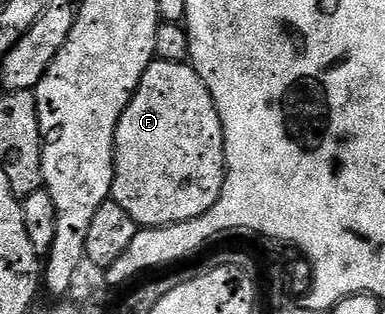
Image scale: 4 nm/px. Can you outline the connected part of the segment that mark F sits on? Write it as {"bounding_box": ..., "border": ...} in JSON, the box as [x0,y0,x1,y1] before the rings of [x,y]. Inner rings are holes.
{"bounding_box":[110,59,226,227],"border":[[[158,59],[152,61],[151,66],[145,71],[145,75],[141,75],[141,83],[137,87],[129,107],[125,107],[125,111],[117,123],[117,131],[115,132],[115,178],[113,179],[110,200],[121,203],[121,207],[125,207],[125,211],[129,211],[129,215],[135,220],[136,226],[139,227],[158,227],[181,223],[205,215],[205,211],[209,211],[209,207],[213,207],[217,203],[217,199],[221,195],[221,187],[225,183],[226,174],[223,124],[219,118],[217,107],[213,103],[213,95],[205,87],[205,83],[197,75],[195,68],[189,63],[169,63]]]}

